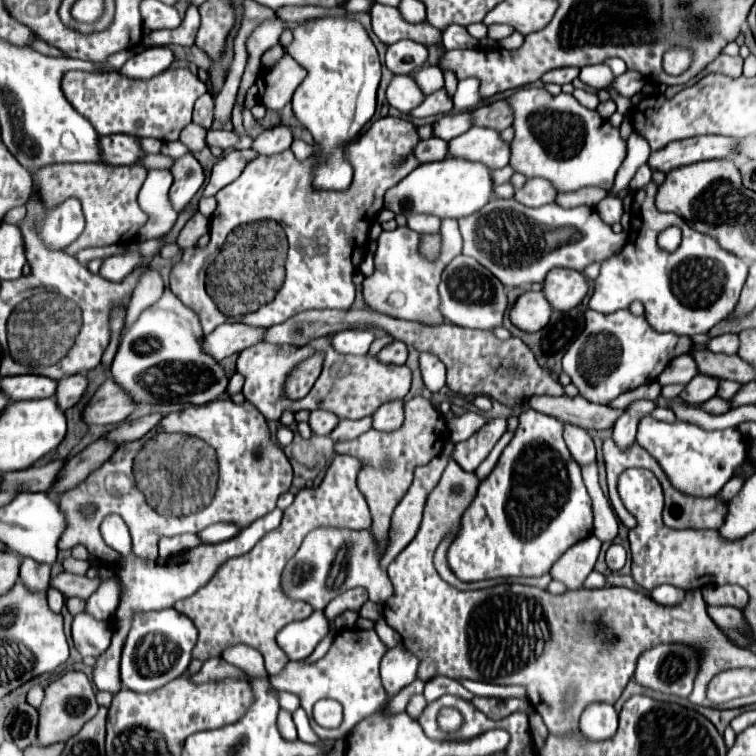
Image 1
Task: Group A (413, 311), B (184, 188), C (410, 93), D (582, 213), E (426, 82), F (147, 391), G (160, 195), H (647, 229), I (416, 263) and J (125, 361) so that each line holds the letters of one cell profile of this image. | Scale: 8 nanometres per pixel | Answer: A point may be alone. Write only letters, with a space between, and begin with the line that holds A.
A I
B
C
D
E
F J
G
H

